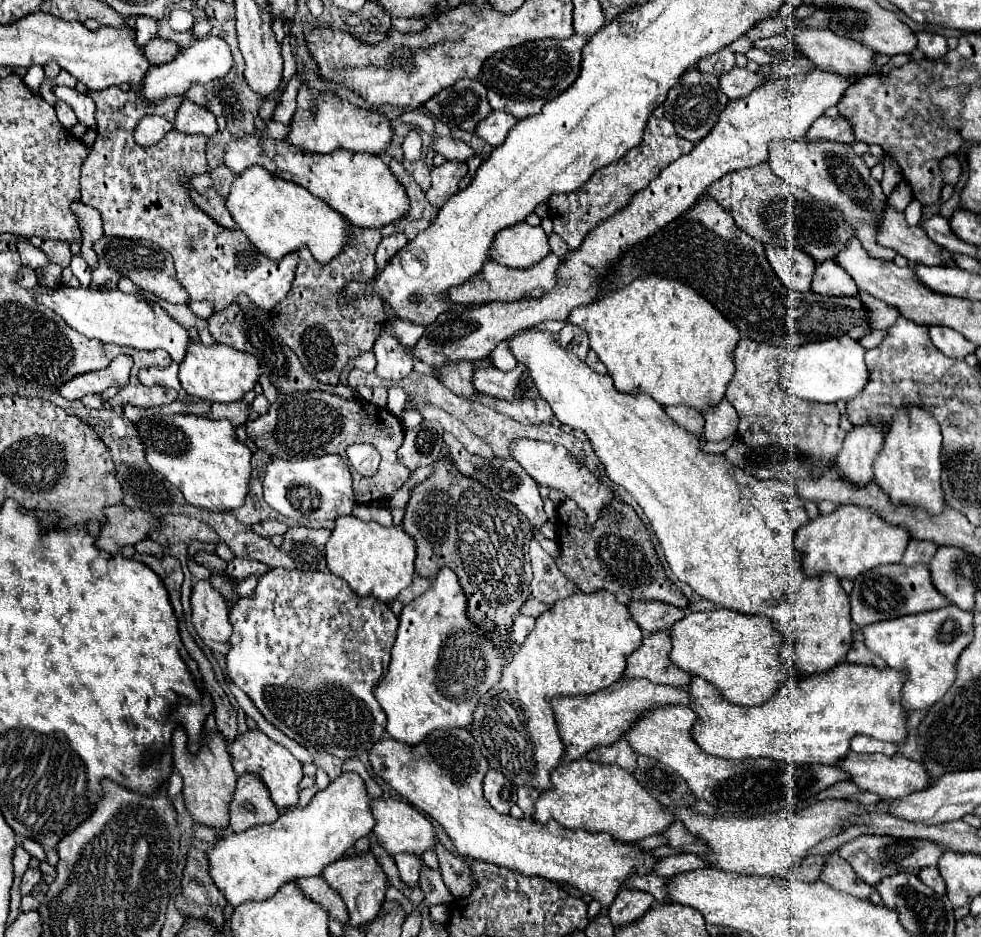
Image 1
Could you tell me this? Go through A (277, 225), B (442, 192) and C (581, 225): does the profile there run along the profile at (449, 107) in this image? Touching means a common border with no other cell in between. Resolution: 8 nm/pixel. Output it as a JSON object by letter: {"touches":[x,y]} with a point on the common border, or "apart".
{"A":"apart","B":"apart","C":"apart"}

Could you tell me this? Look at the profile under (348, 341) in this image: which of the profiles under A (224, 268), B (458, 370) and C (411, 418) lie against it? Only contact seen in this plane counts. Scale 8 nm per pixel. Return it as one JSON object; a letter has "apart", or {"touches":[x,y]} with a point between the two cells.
{"A":{"touches":[291,283]},"B":"apart","C":"apart"}

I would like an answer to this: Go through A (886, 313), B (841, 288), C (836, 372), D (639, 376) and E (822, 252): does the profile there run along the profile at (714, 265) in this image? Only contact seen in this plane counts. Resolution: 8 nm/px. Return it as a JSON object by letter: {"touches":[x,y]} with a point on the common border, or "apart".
{"A":{"touches":[866,308]},"B":{"touches":[831,296]},"C":{"touches":[822,339]},"D":{"touches":[691,288]},"E":{"touches":[734,221]}}

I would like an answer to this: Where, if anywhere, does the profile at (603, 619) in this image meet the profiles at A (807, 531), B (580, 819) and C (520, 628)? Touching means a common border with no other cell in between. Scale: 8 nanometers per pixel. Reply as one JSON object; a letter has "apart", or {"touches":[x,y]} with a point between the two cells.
{"A":"apart","B":{"touches":[550,778]},"C":{"touches":[528,634]}}

